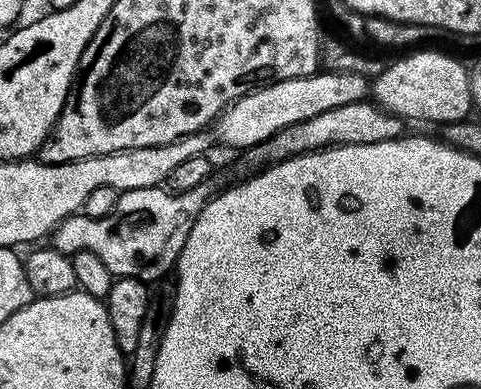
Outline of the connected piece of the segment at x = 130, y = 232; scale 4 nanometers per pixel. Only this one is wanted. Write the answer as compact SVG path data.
M210 182L192 186L187 192L167 190L162 186L128 190L119 195L115 208L107 216L75 214L62 221L52 233L52 247L69 257L75 252L92 250L116 278L131 276L145 282L161 281L165 277L162 275L177 265L184 242L188 242L188 234L192 234L192 226L215 192Z

